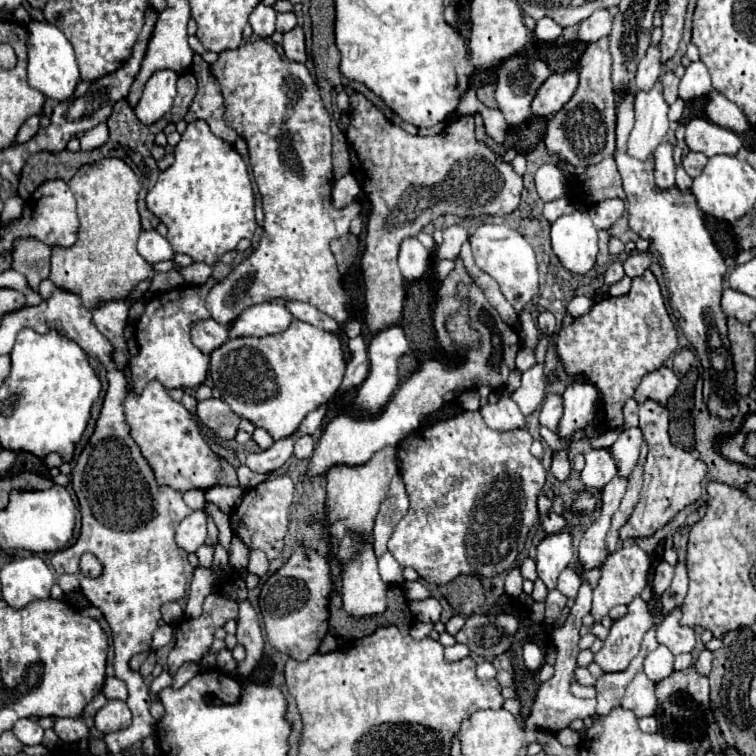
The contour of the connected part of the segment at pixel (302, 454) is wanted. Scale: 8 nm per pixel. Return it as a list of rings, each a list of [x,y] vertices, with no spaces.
[[[302,436],[296,444],[294,444],[294,456],[298,460],[304,460],[304,458],[310,458],[314,452],[314,440],[312,436]]]

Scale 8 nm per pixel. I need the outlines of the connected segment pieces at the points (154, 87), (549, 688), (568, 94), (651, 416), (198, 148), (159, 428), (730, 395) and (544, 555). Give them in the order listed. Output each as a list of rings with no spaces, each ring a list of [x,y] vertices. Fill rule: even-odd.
[[[168,68],[156,70],[148,78],[144,86],[144,94],[136,106],[138,120],[142,120],[144,124],[152,124],[168,112],[176,96],[176,80],[178,80],[178,74]]]
[[[582,578],[582,586],[578,590],[578,596],[576,596],[576,604],[570,608],[570,614],[568,618],[564,620],[562,626],[558,628],[552,628],[552,640],[554,640],[554,646],[558,648],[558,656],[556,656],[556,674],[544,682],[540,688],[538,688],[538,694],[536,694],[536,700],[534,700],[534,706],[530,710],[530,714],[522,714],[520,712],[520,702],[518,700],[506,700],[503,704],[503,708],[510,710],[516,718],[520,718],[522,726],[526,730],[544,730],[544,732],[560,732],[564,728],[568,728],[574,720],[578,718],[586,718],[586,716],[592,716],[596,714],[596,700],[582,700],[582,698],[576,698],[572,692],[570,692],[570,684],[574,680],[574,668],[576,668],[576,656],[578,656],[578,640],[580,640],[580,628],[582,628],[582,616],[586,616],[592,608],[592,586],[588,580]]]
[[[568,70],[564,74],[552,74],[536,92],[532,100],[532,116],[554,116],[572,98],[578,86],[578,70]]]
[[[654,400],[640,404],[640,430],[648,444],[648,458],[644,464],[644,488],[628,522],[620,528],[620,538],[644,538],[666,526],[682,508],[696,502],[702,494],[702,480],[708,466],[690,451],[676,448],[668,436],[668,410]]]
[[[204,120],[190,122],[188,128],[182,134],[182,140],[174,148],[174,164],[160,172],[156,186],[146,196],[146,206],[150,212],[154,212],[166,226],[168,226],[168,242],[174,252],[188,254],[194,262],[214,264],[222,258],[222,254],[236,250],[236,244],[242,238],[252,238],[254,230],[258,228],[254,218],[254,194],[250,176],[246,170],[244,160],[240,154],[222,138],[214,136],[204,124]]]
[[[157,380],[154,387],[155,396],[148,396],[148,400],[140,400],[132,392],[132,382],[128,388],[130,388],[130,396],[124,402],[126,420],[132,428],[132,438],[136,440],[144,458],[154,470],[156,482],[160,486],[172,486],[180,492],[186,492],[190,488],[206,490],[216,486],[218,480],[216,454],[200,436],[198,424],[196,420],[192,420],[190,412],[180,402],[174,402],[168,396],[168,390]]]
[[[624,94],[618,104],[618,118],[616,118],[616,152],[614,160],[618,164],[624,192],[628,198],[628,214],[630,214],[630,228],[644,240],[650,242],[650,252],[662,266],[666,288],[668,288],[668,302],[672,314],[678,320],[688,342],[694,346],[702,366],[704,366],[704,402],[712,416],[720,420],[732,420],[738,414],[738,396],[734,388],[734,368],[730,356],[730,342],[726,334],[726,314],[720,308],[722,296],[722,282],[726,264],[720,252],[716,250],[700,210],[696,208],[696,200],[690,190],[682,192],[676,186],[668,192],[660,192],[654,182],[654,160],[634,160],[626,154],[626,140],[634,128],[634,96]]]
[[[570,530],[544,536],[536,546],[538,578],[544,580],[548,590],[556,588],[558,574],[570,566],[574,558],[574,536]]]

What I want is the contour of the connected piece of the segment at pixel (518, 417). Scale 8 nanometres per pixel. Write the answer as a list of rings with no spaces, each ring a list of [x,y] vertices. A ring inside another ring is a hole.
[[[502,394],[496,404],[488,404],[480,408],[480,414],[488,424],[488,428],[492,430],[516,430],[516,428],[524,428],[526,424],[524,414],[508,394]]]

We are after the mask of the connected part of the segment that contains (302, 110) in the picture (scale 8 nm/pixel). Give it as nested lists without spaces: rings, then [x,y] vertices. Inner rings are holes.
[[[258,38],[254,42],[244,42],[236,50],[220,52],[220,58],[210,66],[212,74],[220,80],[224,96],[224,120],[238,132],[248,144],[250,164],[254,180],[262,194],[264,208],[264,234],[258,248],[242,264],[238,264],[222,282],[214,284],[206,298],[206,308],[210,316],[228,326],[244,308],[272,298],[282,300],[302,300],[316,306],[320,312],[334,318],[338,324],[348,320],[348,296],[342,288],[340,272],[336,260],[330,252],[330,240],[348,234],[350,220],[360,214],[360,204],[350,204],[344,210],[332,208],[332,134],[330,116],[318,94],[318,86],[300,62],[290,62],[280,58],[276,46],[270,40]]]

